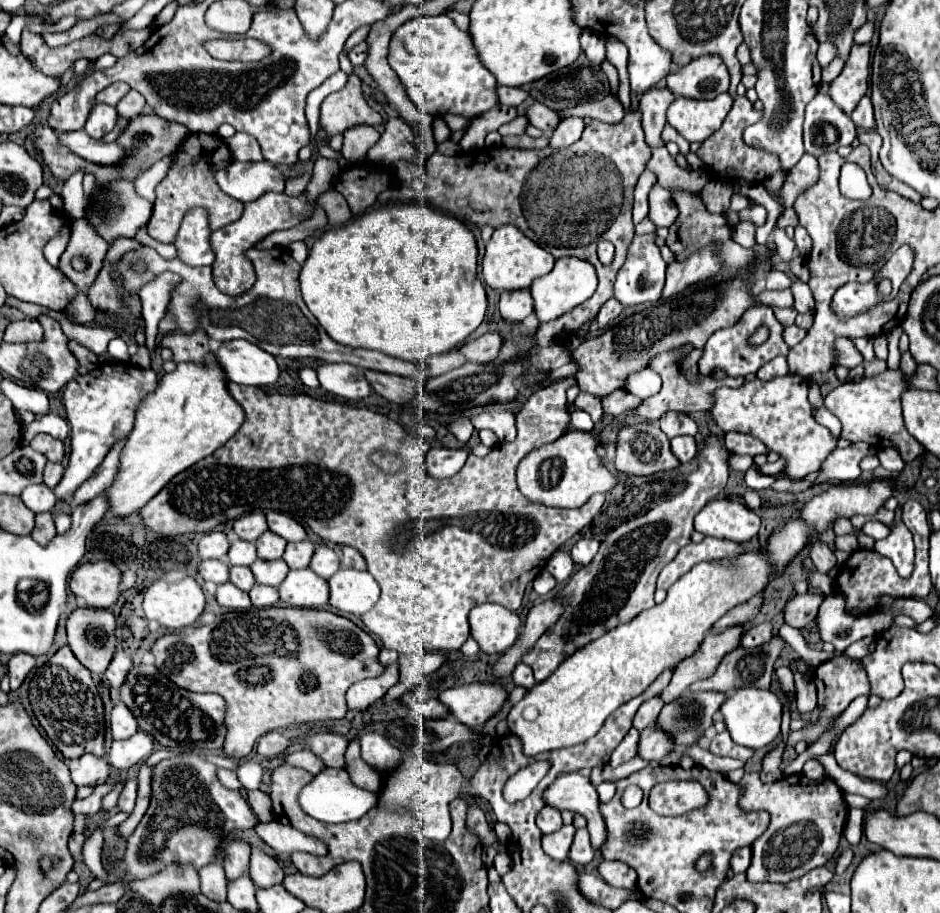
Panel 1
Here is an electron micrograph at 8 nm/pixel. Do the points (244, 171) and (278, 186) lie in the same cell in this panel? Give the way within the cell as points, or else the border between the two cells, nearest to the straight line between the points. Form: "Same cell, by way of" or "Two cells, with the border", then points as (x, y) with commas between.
Same cell, by way of (261, 181)

